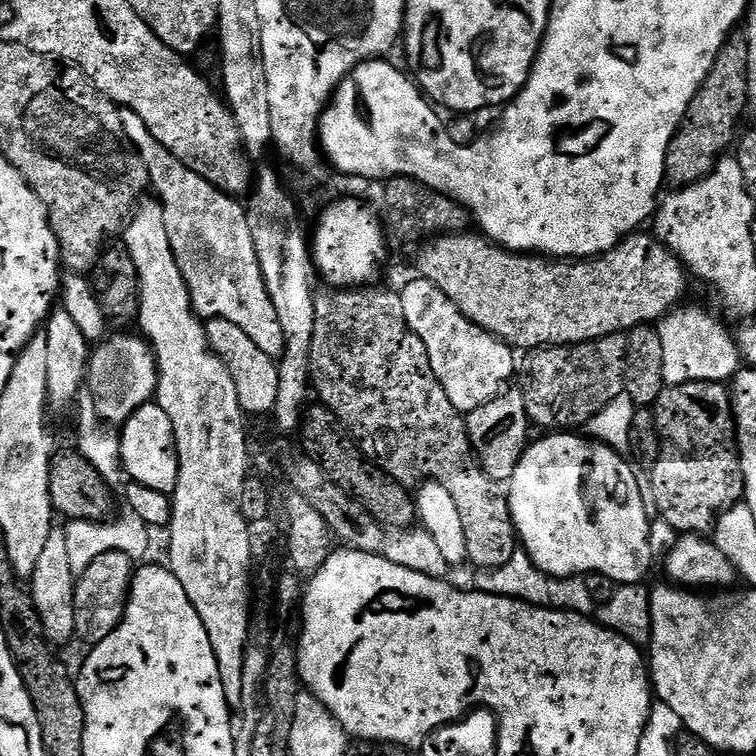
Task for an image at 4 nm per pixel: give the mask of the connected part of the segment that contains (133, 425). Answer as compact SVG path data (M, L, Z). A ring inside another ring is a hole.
M149 402L122 425L121 432L124 433L119 433L118 443L123 471L128 471L135 483L150 490L171 494L176 488L178 458L170 418L166 418L166 414L155 402Z

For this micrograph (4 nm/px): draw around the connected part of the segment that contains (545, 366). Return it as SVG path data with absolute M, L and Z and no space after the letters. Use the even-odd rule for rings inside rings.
M627 335L603 336L587 340L585 344L566 344L534 348L523 353L518 360L518 389L524 396L525 410L533 425L544 430L576 430L588 423L596 414L608 406L614 398L624 394L624 371L626 370Z

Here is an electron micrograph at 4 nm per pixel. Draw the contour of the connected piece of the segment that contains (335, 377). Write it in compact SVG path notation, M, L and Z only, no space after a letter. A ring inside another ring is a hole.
M356 286L351 290L324 290L315 297L316 317L314 318L314 334L310 342L310 384L320 395L319 403L327 408L336 417L341 429L354 441L360 449L365 460L371 462L385 476L405 486L419 486L425 482L441 484L450 492L450 498L454 498L454 506L458 506L458 514L462 514L462 530L466 538L466 550L468 551L467 563L473 564L478 570L493 570L502 567L518 552L518 533L512 522L512 512L508 509L507 495L502 494L498 484L491 480L481 467L476 453L473 451L471 441L468 438L465 417L446 398L446 390L436 381L436 375L432 373L432 367L426 354L426 346L408 329L408 323L402 310L402 302L395 291L383 292L376 288L371 292L371 287Z

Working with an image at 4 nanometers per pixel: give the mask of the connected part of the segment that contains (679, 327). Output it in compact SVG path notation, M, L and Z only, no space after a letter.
M700 308L673 311L659 321L662 338L662 370L665 385L690 382L728 382L742 367L742 357L733 333L727 332L712 316Z

